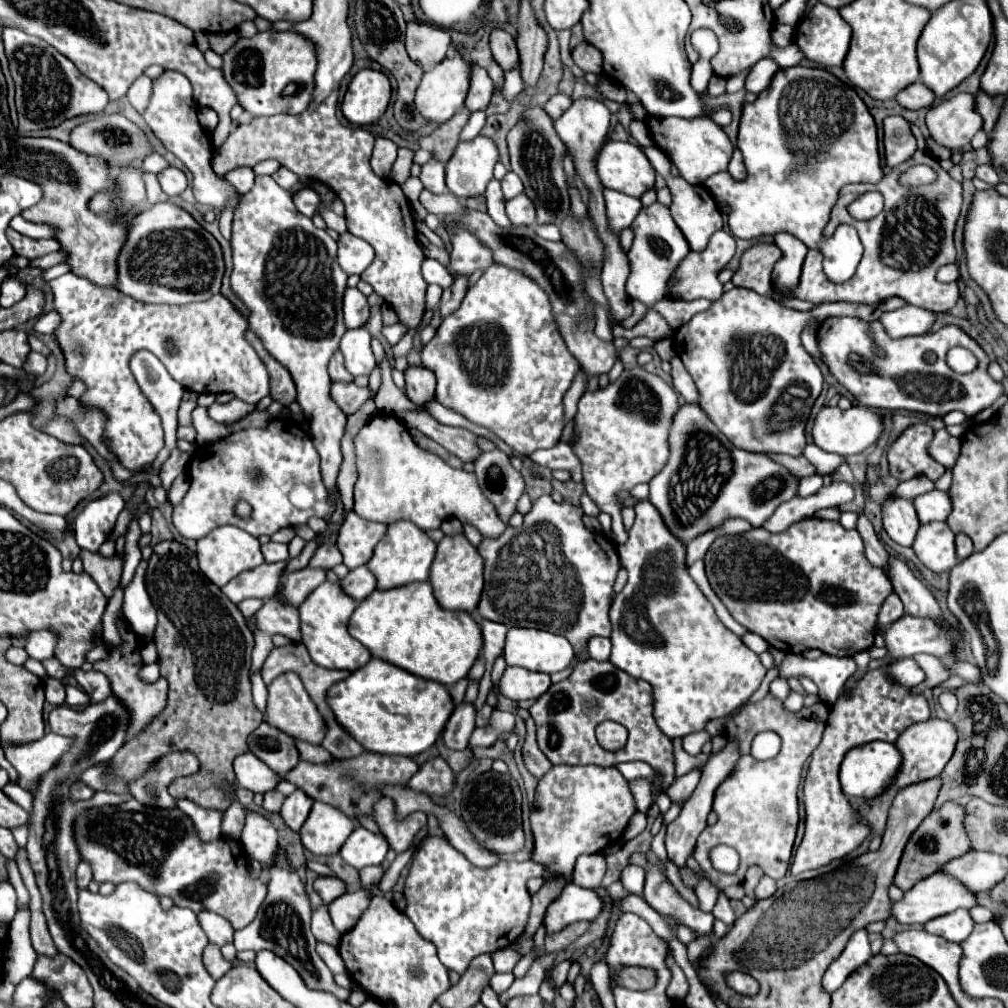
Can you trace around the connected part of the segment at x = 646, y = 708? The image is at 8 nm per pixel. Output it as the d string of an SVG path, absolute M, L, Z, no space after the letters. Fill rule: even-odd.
M585 659L573 667L573 673L553 683L547 693L543 693L535 705L529 709L537 725L537 743L539 749L547 755L553 765L617 765L621 761L645 761L653 769L663 773L663 785L673 783L673 745L665 737L653 715L651 715L651 685L641 679L631 679L625 671L619 671L609 661ZM605 721L617 721L629 731L627 749L607 751L595 739L595 727Z

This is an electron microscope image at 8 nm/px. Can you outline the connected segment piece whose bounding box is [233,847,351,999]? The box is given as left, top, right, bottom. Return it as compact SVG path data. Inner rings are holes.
M279 847L277 851L277 861L271 863L269 867L263 867L263 875L267 879L267 895L255 915L255 919L235 931L235 949L237 951L263 951L269 949L275 955L283 957L287 963L291 963L299 975L303 977L303 981L311 987L311 989L323 989L323 991L331 991L333 995L337 995L339 999L349 999L351 991L343 989L335 983L333 973L329 971L329 967L323 963L323 959L317 955L315 951L315 937L311 933L311 905L309 905L309 897L303 889L303 881L299 879L299 875L287 865L287 857L285 851Z

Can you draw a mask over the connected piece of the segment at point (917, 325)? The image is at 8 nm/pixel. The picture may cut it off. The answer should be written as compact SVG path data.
M905 305L901 309L895 311L887 311L881 315L879 319L885 327L885 331L893 337L893 339L901 339L905 335L923 335L929 331L929 327L935 321L935 313L931 311L923 311L919 307L911 307Z

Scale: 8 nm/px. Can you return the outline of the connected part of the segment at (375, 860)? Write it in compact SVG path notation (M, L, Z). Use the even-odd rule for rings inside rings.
M357 827L343 843L339 855L351 867L361 869L367 865L379 865L385 859L387 851L389 851L389 845L383 835L375 835L363 827Z

